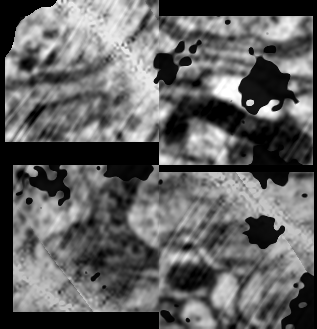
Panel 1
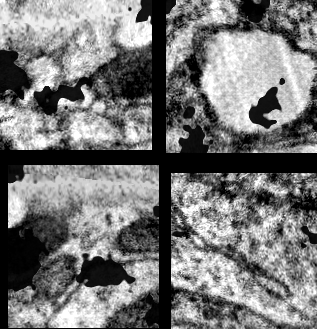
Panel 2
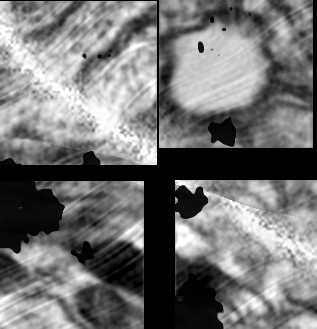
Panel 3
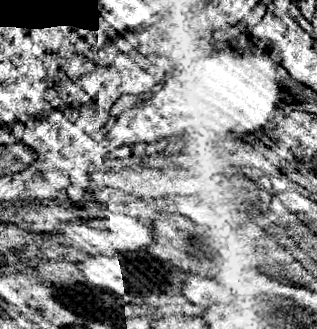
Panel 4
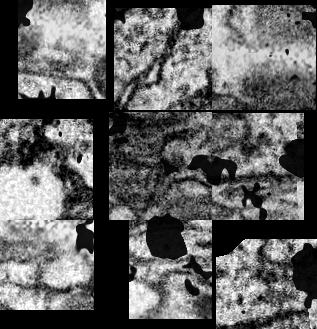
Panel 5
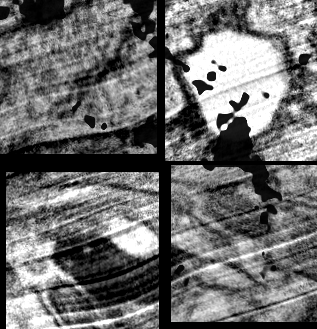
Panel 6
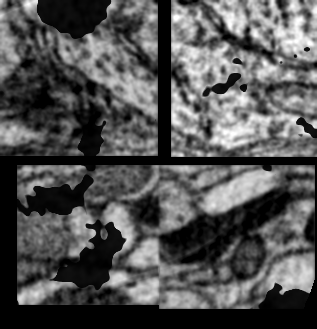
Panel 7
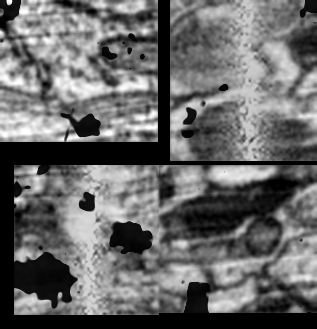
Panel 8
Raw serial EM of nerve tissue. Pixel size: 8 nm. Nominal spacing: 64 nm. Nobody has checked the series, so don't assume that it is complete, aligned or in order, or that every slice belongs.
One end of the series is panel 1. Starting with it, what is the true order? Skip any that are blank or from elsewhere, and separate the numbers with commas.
1, 7, 8, 5, 4, 3, 2, 6

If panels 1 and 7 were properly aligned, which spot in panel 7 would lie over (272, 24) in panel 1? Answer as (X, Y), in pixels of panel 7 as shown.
(245, 128)

